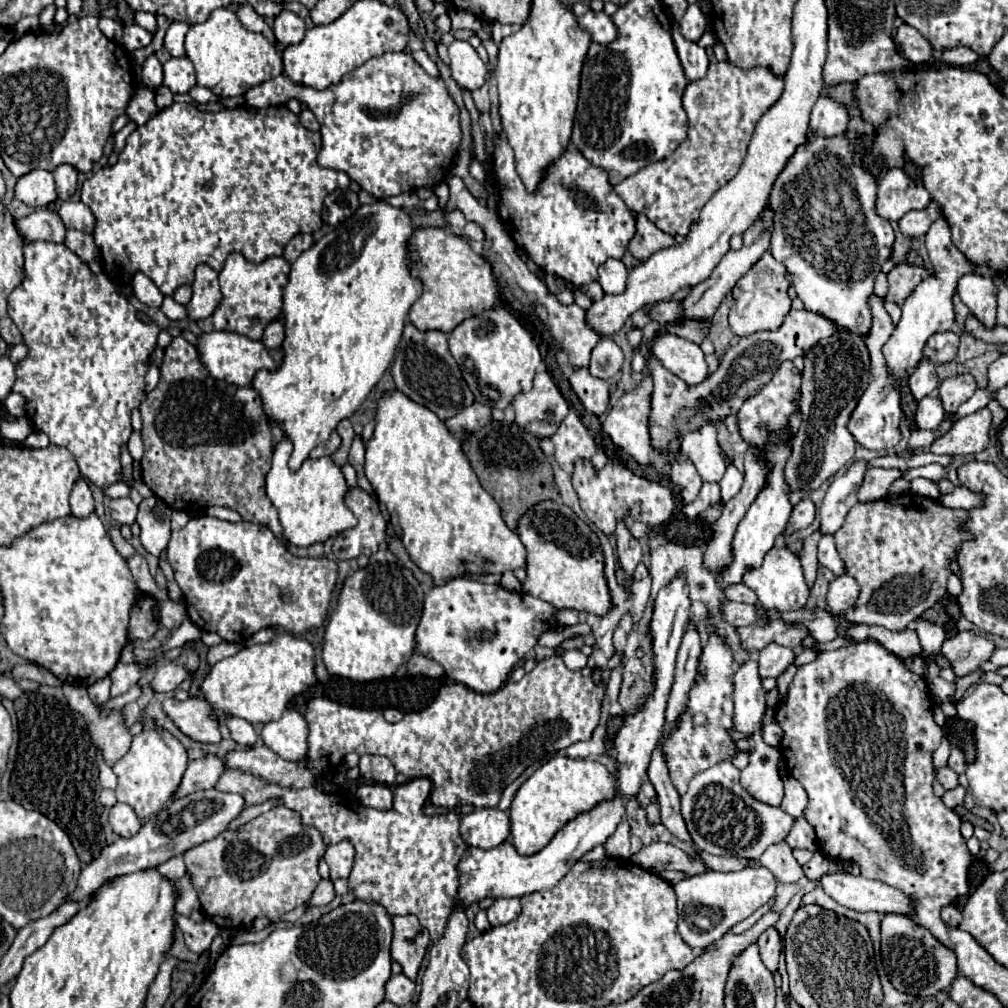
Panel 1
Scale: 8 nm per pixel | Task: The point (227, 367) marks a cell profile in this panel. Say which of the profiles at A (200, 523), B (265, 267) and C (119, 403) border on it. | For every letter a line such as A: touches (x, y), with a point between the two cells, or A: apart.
A: apart
B: touches (235, 332)
C: apart

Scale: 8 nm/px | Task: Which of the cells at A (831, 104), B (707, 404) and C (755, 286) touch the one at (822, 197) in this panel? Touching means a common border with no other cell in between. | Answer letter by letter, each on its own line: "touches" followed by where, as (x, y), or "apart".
A: touches (828, 136)
B: touches (822, 315)
C: touches (781, 264)

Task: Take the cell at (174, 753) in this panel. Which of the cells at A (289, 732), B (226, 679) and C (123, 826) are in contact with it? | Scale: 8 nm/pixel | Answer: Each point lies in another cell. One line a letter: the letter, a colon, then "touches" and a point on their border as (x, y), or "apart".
A: apart
B: apart
C: touches (131, 808)

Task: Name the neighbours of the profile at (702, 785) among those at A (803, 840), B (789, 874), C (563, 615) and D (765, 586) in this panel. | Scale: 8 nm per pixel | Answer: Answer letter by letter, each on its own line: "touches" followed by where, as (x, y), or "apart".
A: touches (789, 829)
B: touches (769, 846)
C: apart
D: apart

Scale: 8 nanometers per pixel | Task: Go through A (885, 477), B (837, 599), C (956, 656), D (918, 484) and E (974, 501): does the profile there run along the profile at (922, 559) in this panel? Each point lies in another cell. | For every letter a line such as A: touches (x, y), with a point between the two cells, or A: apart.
A: touches (873, 500)
B: touches (859, 592)
C: apart
D: touches (923, 495)
E: touches (952, 507)

